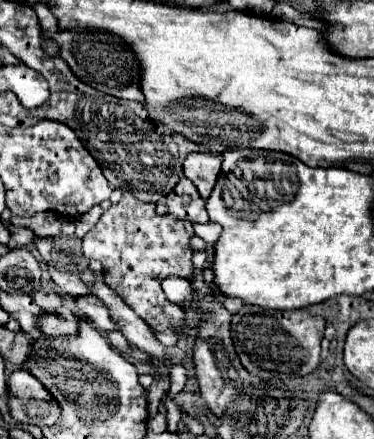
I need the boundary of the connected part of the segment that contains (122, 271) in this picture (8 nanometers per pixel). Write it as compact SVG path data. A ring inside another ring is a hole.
M123 191L121 201L111 205L101 215L97 225L83 237L83 253L87 259L97 259L103 263L105 283L113 287L155 331L171 329L181 333L185 329L185 307L165 299L161 281L169 275L193 275L193 249L189 245L195 235L193 223L179 221L173 215L159 215L155 207L155 203L139 201L133 193Z

